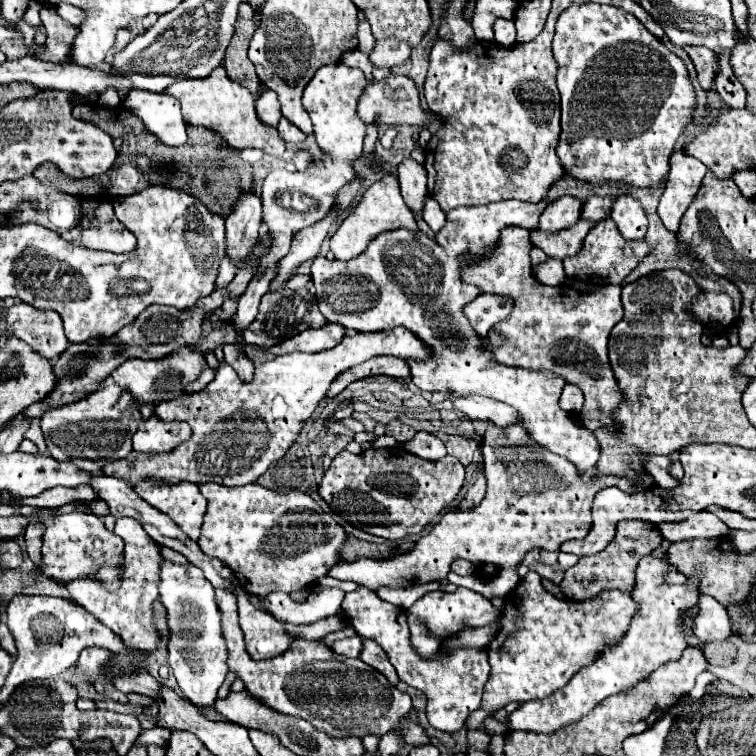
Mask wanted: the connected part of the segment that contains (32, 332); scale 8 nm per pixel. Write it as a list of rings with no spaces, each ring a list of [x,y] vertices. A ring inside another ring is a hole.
[[[16,303],[6,309],[8,335],[14,335],[40,351],[46,359],[56,359],[68,349],[62,319],[56,311],[40,311],[28,303]]]

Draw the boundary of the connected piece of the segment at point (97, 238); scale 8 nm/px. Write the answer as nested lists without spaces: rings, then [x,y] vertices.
[[[108,201],[98,203],[92,215],[82,217],[80,229],[80,245],[88,249],[124,253],[136,247],[136,237],[116,219],[114,207]]]

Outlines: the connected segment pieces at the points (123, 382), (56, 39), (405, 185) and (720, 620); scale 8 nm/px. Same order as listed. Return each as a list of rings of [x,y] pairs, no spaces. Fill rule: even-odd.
[[[180,347],[180,351],[174,351],[172,355],[158,361],[128,359],[124,365],[112,371],[112,379],[116,385],[128,387],[128,391],[132,391],[132,395],[136,395],[140,403],[160,403],[160,401],[168,401],[182,395],[182,389],[198,377],[204,365],[206,365],[204,355],[200,355],[192,347]]]
[[[50,7],[50,9],[40,9],[40,13],[42,13],[42,19],[44,19],[44,27],[46,27],[46,31],[48,31],[48,39],[46,39],[44,47],[36,47],[36,51],[38,51],[40,57],[46,59],[46,61],[52,61],[52,63],[56,64],[69,63],[71,46],[79,33],[79,26],[71,25],[62,19],[60,20],[59,15],[58,21],[56,21],[56,9],[52,9],[52,7]]]
[[[406,157],[398,165],[398,183],[406,205],[420,215],[420,199],[426,195],[426,169],[412,157]]]
[[[702,595],[698,603],[698,615],[694,619],[694,635],[700,641],[710,641],[710,639],[726,639],[732,635],[732,625],[730,617],[714,597]]]

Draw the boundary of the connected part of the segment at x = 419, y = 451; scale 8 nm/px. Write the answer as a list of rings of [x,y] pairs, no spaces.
[[[418,431],[410,441],[404,443],[404,449],[420,459],[430,459],[430,461],[442,459],[446,455],[444,443],[436,435],[426,431]]]

